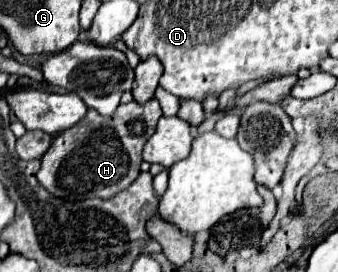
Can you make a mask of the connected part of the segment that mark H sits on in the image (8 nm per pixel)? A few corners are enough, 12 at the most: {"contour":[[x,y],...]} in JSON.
{"contour":[[88,110],[54,138],[38,182],[62,200],[108,200],[140,174],[162,110]]}

